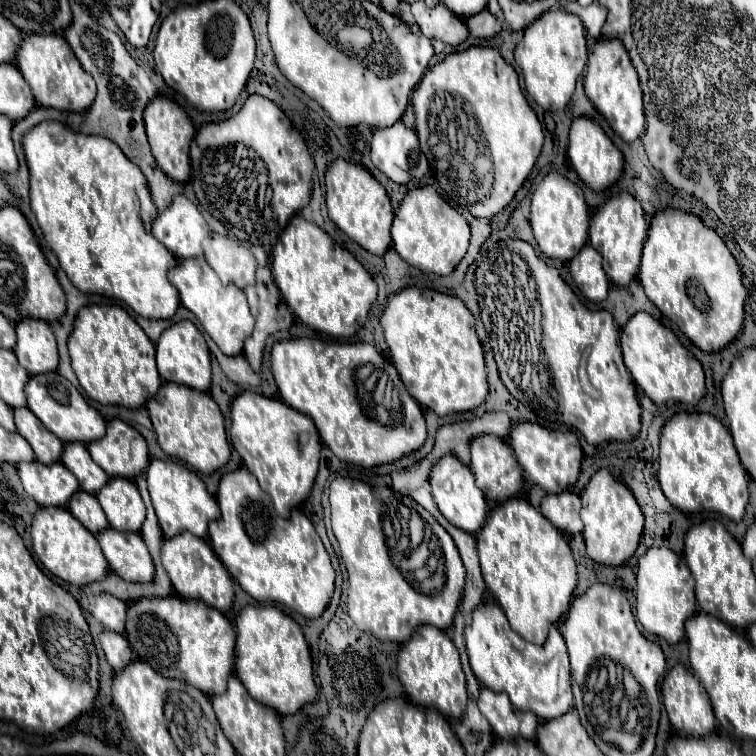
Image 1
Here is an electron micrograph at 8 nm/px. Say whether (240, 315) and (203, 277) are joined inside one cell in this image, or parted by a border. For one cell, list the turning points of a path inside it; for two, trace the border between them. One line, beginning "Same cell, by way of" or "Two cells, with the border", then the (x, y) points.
Same cell, by way of (214, 303)

